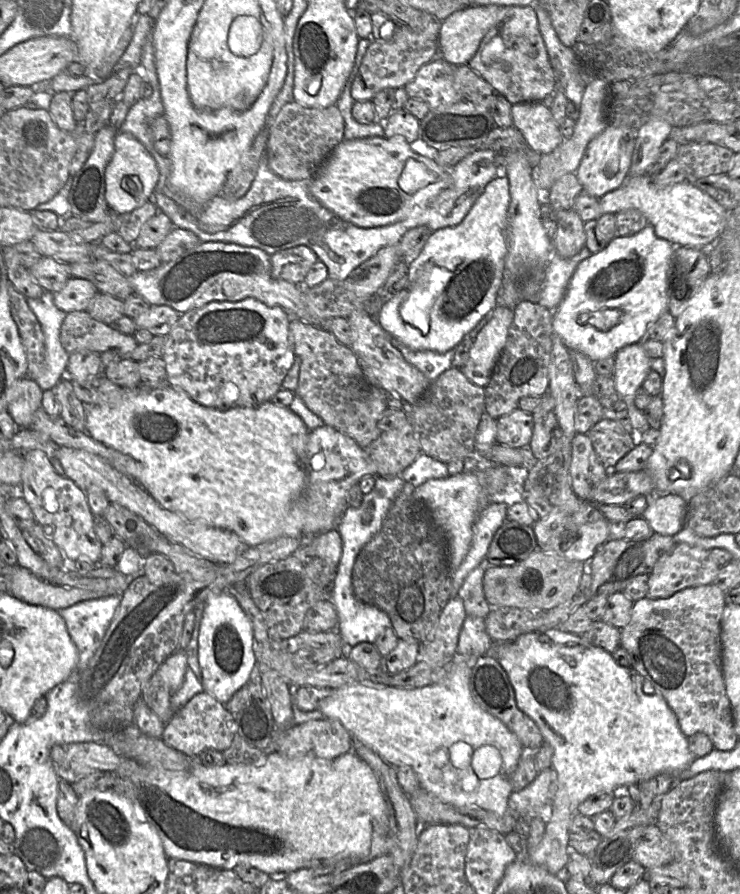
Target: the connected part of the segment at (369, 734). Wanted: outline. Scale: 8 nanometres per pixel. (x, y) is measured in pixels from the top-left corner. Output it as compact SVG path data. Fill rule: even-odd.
M457 655L453 661L448 665L448 671L445 677L438 683L420 688L400 688L384 683L380 684L365 684L356 683L346 685L337 689L323 699L318 708L325 716L325 718L339 721L342 726L351 734L351 736L371 750L378 754L386 763L398 768L402 765L411 766L418 775L422 789L436 795L445 802L457 806L477 805L488 811L492 811L498 815L504 815L508 812L508 803L511 793L514 791L512 786L512 773L514 772L522 752L522 744L518 737L498 718L484 711L474 700L470 691L470 676L472 668L477 660L477 656L473 655ZM455 769L457 771L458 780L452 784L445 784L441 779L444 771Z

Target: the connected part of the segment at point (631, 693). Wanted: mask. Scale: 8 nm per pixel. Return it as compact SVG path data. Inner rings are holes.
M559 628L549 629L547 631L529 632L519 636L513 641L497 643L495 648L493 648L493 655L488 656L495 658L506 671L515 691L518 708L536 723L543 736L543 741L548 742L553 749L551 767L557 772L558 790L552 805L552 815L547 822L543 839L537 848L528 852L528 860L531 863L544 868L552 875L562 876L563 872L565 872L567 863L570 824L572 819L578 814L579 805L598 792L618 791L630 784L638 784L640 781L653 778L659 774L669 774L674 777L675 775L681 774L695 759L689 750L688 737L681 731L677 717L667 704L666 700L655 690L649 681L642 677L632 667L623 667L617 664L611 653L605 651L601 647L589 643L584 639L583 635L569 633Z

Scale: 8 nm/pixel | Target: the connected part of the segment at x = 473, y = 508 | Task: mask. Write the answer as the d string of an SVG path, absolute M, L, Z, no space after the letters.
M463 471L444 479L430 479L415 487L415 496L425 504L433 520L444 531L448 542L449 569L451 573L455 572L471 546L474 525L480 513L490 504L484 485L484 473Z

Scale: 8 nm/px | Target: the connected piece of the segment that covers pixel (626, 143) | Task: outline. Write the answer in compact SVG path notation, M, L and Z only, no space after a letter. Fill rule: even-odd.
M609 123L602 133L590 141L575 173L587 192L599 199L626 182L636 145L637 130Z

